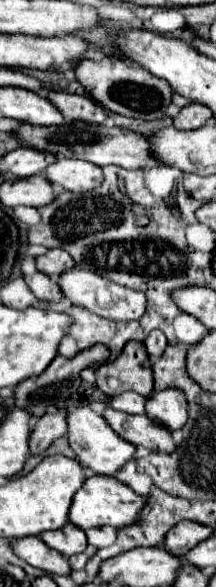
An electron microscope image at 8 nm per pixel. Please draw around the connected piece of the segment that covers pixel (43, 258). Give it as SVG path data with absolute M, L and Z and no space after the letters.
M59 248L47 250L45 254L37 256L35 262L37 262L37 270L39 270L39 272L49 274L49 276L53 276L53 278L61 276L63 272L67 272L67 270L71 270L71 268L75 266L73 258L71 258L65 250L59 250Z

